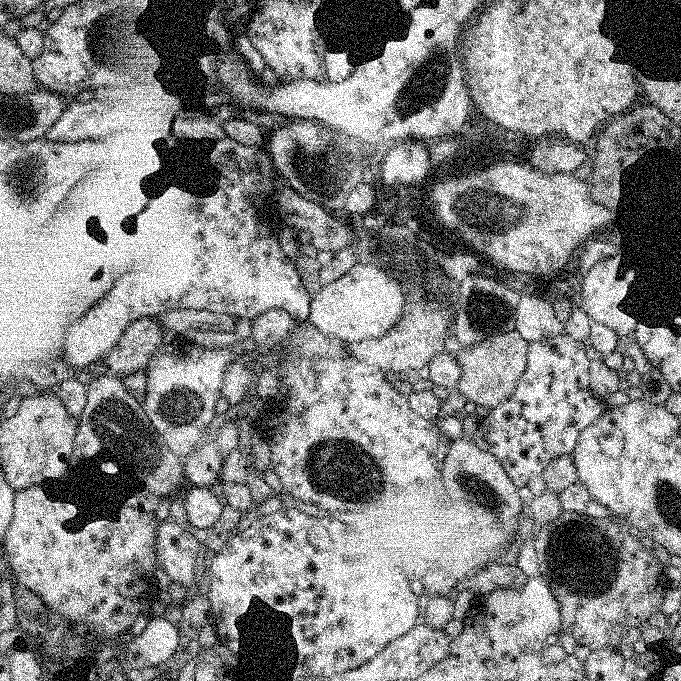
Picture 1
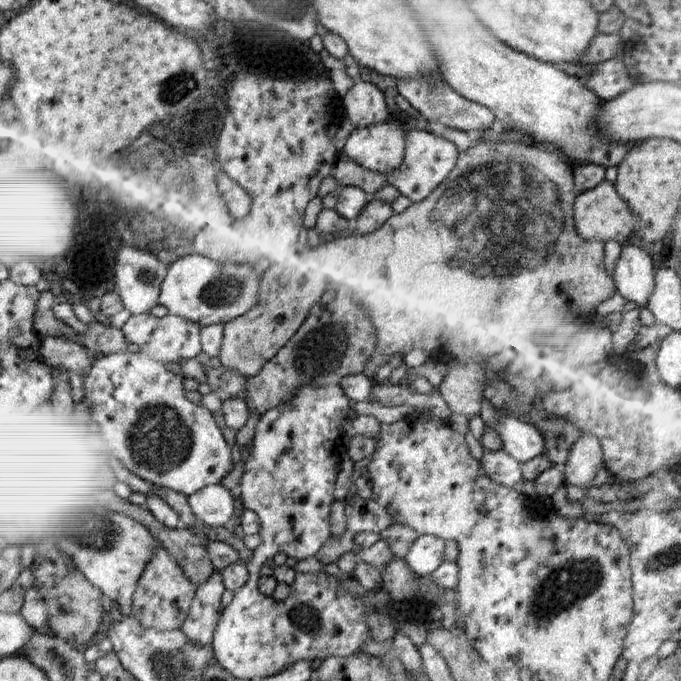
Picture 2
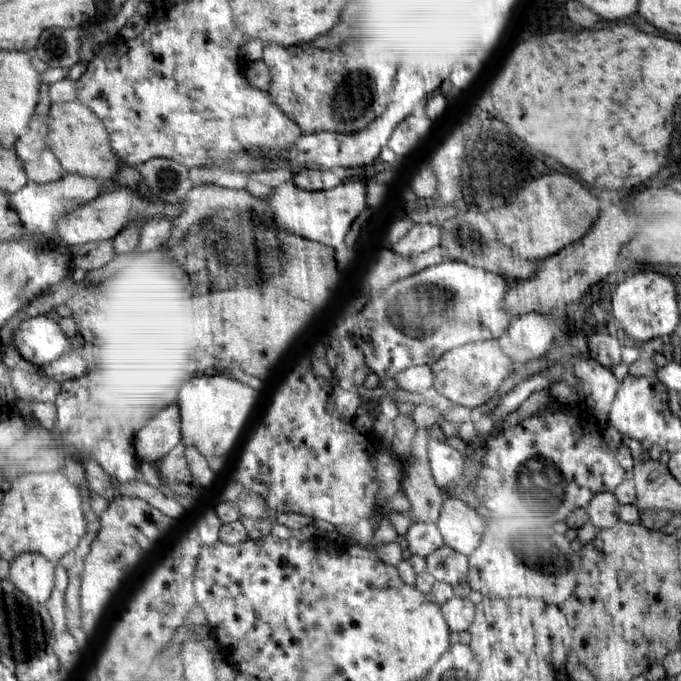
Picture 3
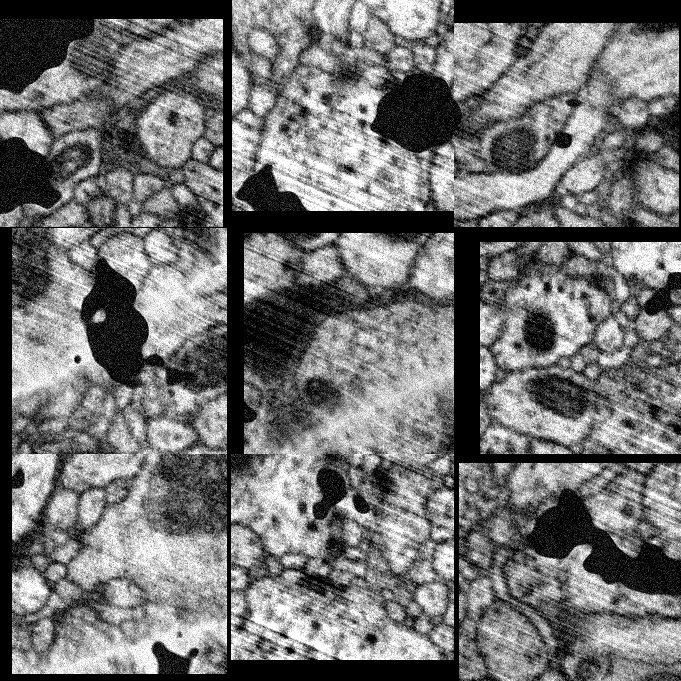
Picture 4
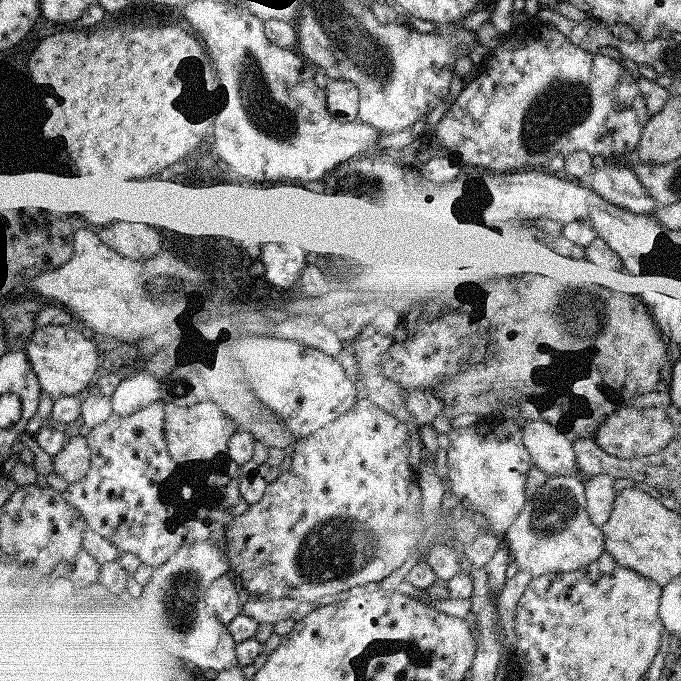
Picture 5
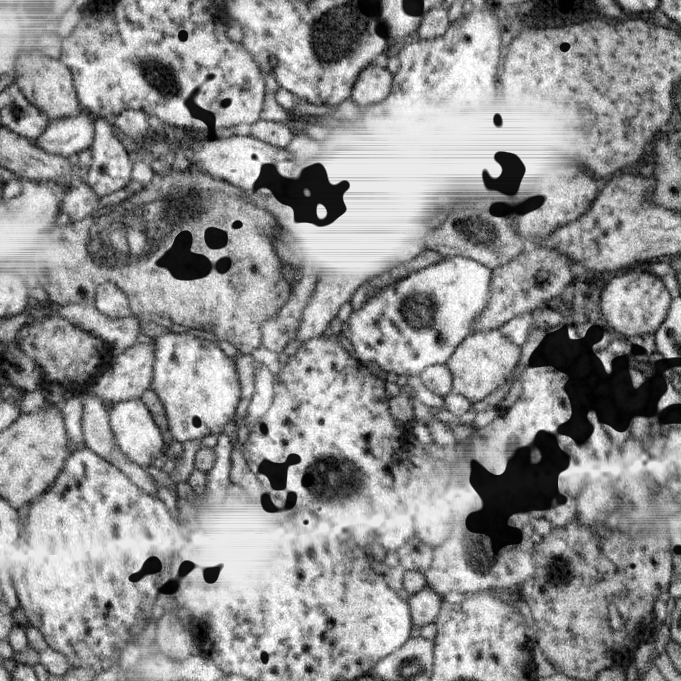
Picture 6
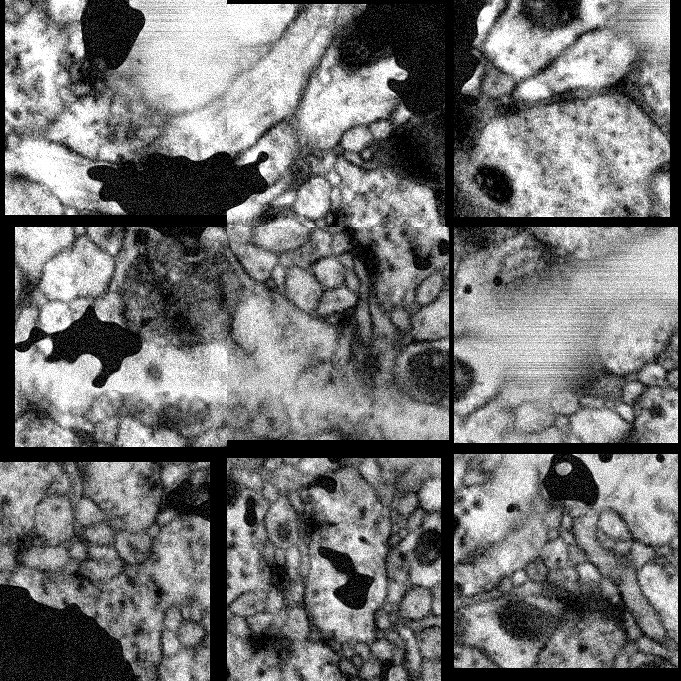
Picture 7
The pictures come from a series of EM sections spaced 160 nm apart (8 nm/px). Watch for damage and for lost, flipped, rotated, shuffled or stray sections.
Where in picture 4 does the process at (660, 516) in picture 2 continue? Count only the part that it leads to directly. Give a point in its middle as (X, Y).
(241, 134)

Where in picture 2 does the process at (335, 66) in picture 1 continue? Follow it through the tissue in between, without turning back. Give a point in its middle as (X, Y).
(365, 105)

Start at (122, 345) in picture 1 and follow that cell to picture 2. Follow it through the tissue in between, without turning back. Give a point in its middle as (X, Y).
(586, 459)

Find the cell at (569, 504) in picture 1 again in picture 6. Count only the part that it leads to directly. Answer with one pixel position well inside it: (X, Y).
(591, 508)

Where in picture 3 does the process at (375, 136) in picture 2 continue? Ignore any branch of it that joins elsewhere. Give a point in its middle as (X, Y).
(323, 217)

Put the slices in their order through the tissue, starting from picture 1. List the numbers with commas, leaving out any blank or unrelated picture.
1, 5, 6, 3, 4, 7, 2

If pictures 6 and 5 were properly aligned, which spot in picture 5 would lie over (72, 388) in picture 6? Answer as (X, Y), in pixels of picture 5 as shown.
(619, 481)

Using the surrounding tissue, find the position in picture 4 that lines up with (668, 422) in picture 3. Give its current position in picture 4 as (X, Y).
(670, 254)

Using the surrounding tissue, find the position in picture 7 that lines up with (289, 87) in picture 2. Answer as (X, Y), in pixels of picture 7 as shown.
(384, 187)

